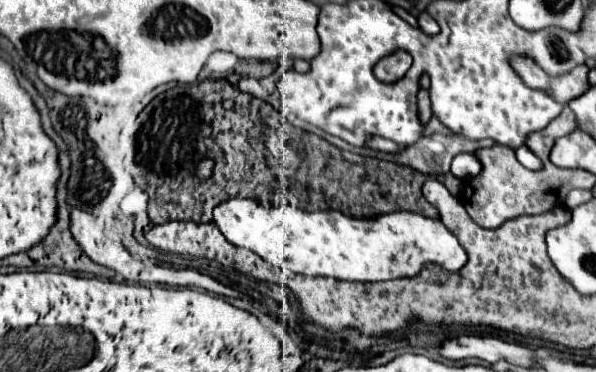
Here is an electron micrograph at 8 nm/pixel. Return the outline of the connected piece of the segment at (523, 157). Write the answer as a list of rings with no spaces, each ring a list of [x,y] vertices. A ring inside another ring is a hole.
[[[518,147],[516,149],[516,157],[518,157],[518,161],[526,168],[530,170],[539,170],[542,168],[542,163],[528,147]]]

